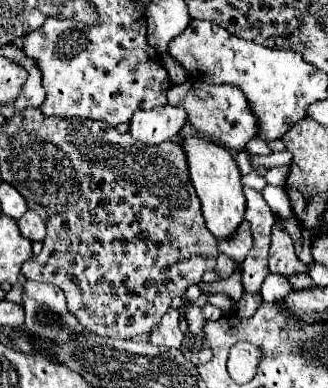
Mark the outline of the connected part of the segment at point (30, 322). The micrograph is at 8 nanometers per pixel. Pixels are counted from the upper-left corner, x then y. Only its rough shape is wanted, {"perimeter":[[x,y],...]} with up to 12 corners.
{"perimeter":[[28,280],[24,328],[64,344],[88,336],[58,286]]}

